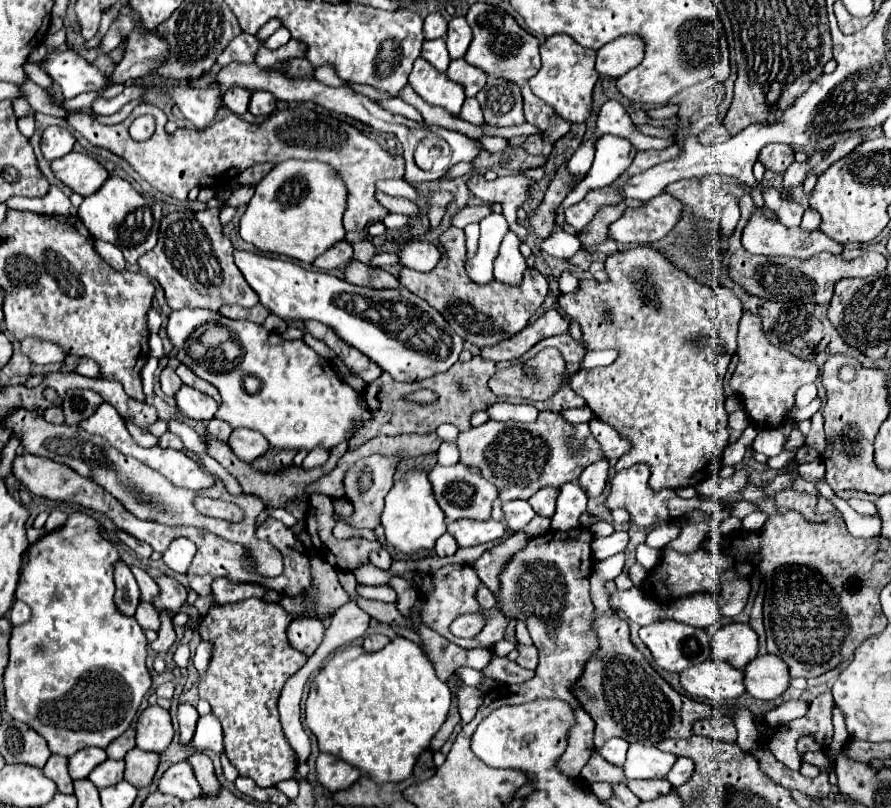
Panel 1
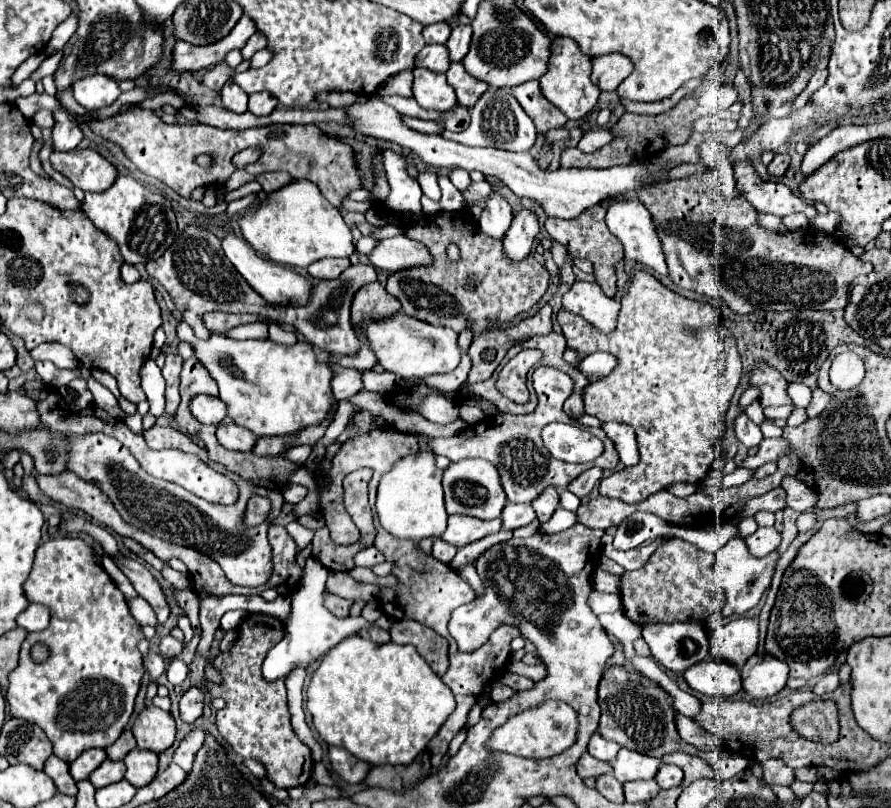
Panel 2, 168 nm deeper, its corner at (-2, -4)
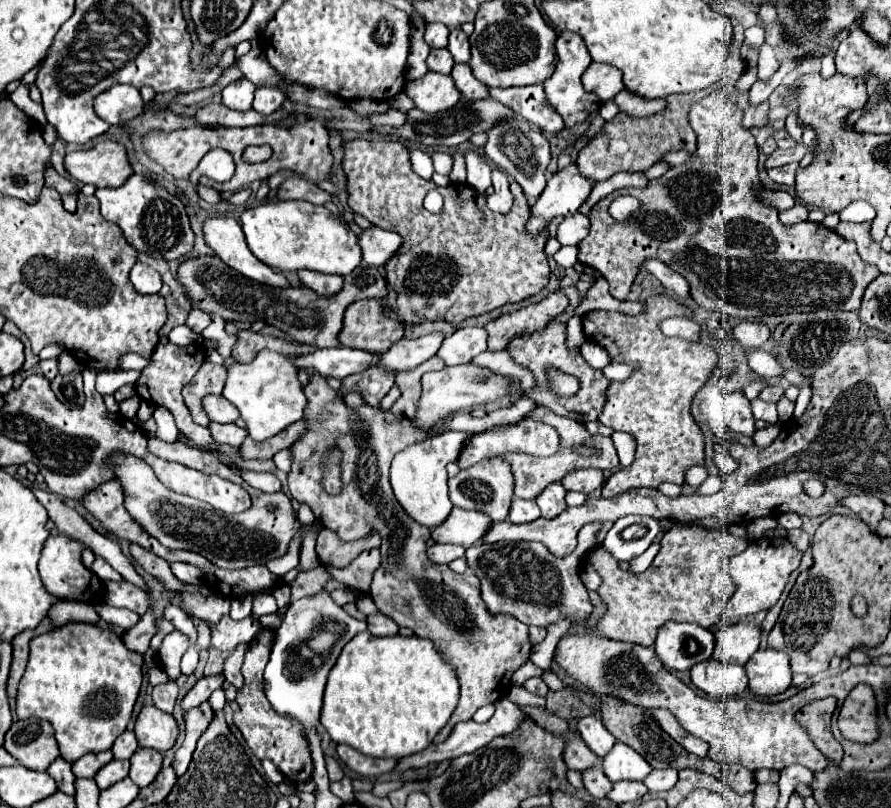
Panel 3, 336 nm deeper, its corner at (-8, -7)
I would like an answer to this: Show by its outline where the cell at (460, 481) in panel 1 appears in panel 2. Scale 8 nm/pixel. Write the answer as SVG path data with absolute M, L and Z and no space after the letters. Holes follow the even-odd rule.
M471 458L451 464L443 472L443 490L445 490L447 514L465 514L481 520L493 520L501 516L501 510L505 506L505 492L501 488L501 478L497 468L481 458Z

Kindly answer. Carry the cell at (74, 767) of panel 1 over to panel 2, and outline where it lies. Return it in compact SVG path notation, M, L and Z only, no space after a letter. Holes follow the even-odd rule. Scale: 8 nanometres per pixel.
M93 748L93 750L85 750L75 762L69 764L69 772L71 776L79 782L79 780L85 780L89 778L89 774L107 758L105 750L103 748Z

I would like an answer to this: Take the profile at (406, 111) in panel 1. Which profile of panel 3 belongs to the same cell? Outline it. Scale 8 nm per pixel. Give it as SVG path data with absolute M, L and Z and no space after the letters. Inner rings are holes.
M513 115L509 123L497 123L497 127L487 131L487 143L481 147L483 157L493 159L497 167L501 167L507 175L511 175L525 191L525 195L539 197L539 193L545 187L545 169L549 165L549 141L545 135L531 125L527 119L521 119L519 115Z

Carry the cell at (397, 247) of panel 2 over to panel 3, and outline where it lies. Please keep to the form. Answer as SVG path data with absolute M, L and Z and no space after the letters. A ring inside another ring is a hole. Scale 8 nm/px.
M371 227L359 237L363 259L373 267L383 267L401 247L401 237L393 231Z

